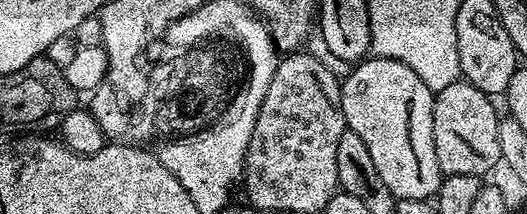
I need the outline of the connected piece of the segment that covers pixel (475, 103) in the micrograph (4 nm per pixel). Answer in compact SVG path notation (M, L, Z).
M463 78L435 93L432 102L434 154L444 176L466 174L484 178L495 164L501 163L498 130L502 116L492 104L495 104L493 97Z

